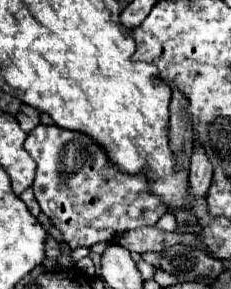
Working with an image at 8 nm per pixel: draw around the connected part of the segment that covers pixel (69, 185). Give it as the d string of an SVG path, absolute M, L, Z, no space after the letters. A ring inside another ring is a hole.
M38 124L28 134L24 148L38 166L32 184L34 196L70 248L94 246L98 242L114 240L114 236L124 230L154 226L166 212L162 202L154 194L148 194L148 180L144 174L120 174L120 170L108 164L104 150L100 150L96 142L90 142L86 134ZM64 156L70 156L70 178L60 172Z

